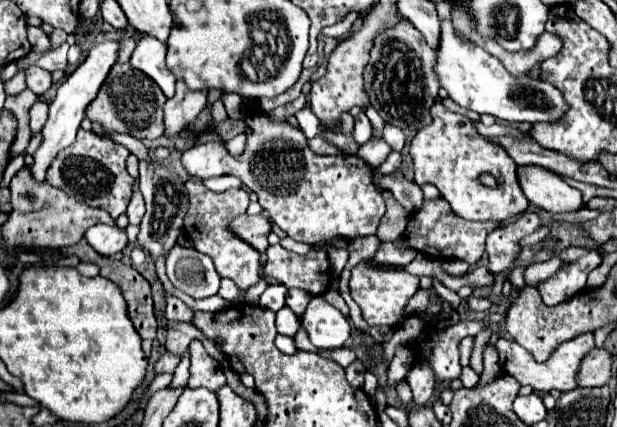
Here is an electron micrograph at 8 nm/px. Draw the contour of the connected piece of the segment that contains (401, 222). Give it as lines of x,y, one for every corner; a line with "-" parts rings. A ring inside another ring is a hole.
384,194
384,200
386,200
386,214
380,220
376,236
380,240
394,240
394,238
400,238
404,234
410,214
396,202
394,196

